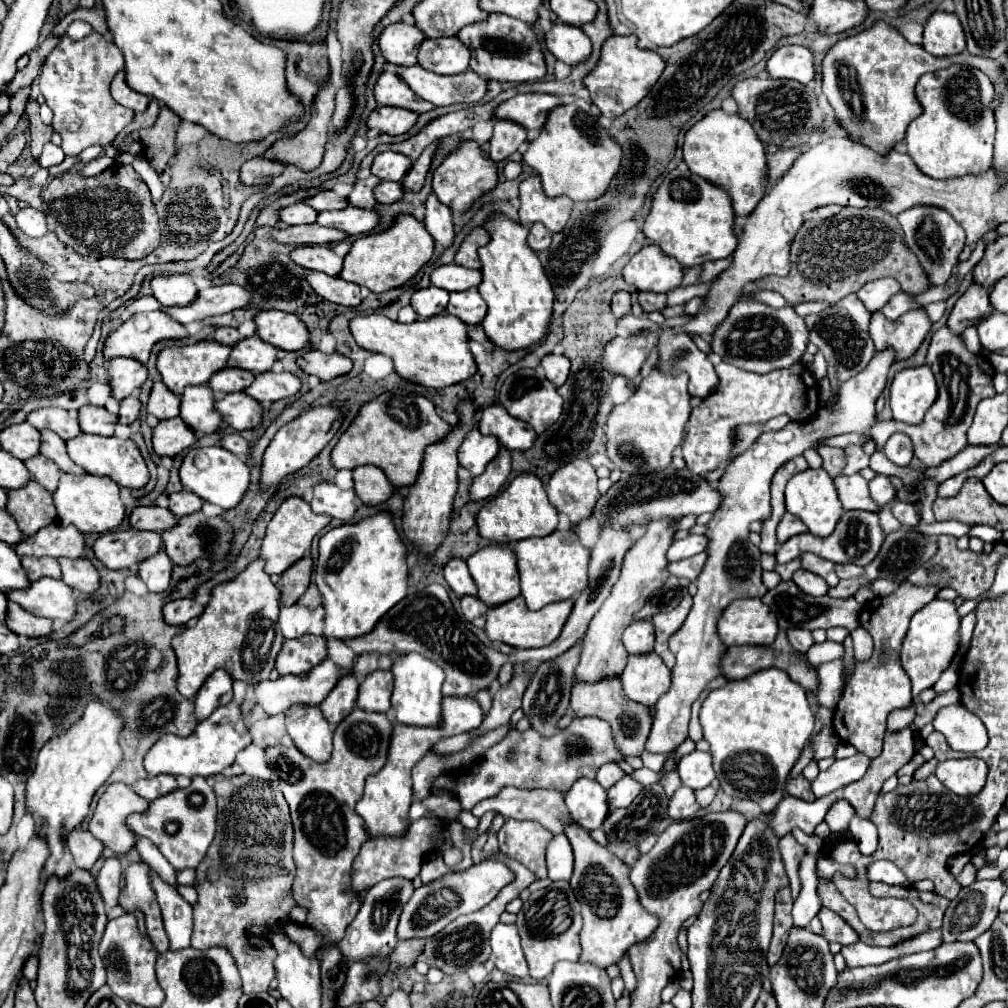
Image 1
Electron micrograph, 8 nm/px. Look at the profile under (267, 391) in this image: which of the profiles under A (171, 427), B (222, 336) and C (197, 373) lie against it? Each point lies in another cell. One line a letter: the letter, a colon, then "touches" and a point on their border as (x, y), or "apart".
A: apart
B: apart
C: apart

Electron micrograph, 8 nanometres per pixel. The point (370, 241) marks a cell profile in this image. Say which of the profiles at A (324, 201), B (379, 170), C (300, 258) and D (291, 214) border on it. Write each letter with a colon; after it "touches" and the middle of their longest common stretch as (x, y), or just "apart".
A: apart
B: apart
C: touches (342, 267)
D: apart

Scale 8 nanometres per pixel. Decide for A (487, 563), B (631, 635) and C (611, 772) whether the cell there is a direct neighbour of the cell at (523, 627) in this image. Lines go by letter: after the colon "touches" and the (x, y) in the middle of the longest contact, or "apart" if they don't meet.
A: touches (504, 603)
B: apart
C: apart

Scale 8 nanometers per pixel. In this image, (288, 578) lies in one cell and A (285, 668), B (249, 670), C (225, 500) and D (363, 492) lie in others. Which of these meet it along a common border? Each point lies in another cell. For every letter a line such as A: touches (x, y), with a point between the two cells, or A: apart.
A: apart
B: touches (279, 593)
C: apart
D: apart

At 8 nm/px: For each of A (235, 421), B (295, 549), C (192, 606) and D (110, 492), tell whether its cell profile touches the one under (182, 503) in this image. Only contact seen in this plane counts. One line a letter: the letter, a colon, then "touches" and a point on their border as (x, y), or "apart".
A: apart
B: apart
C: apart
D: apart

